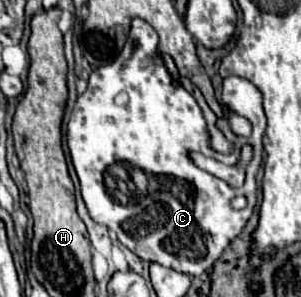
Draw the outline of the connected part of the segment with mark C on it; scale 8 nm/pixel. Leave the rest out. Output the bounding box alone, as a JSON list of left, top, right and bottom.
[67,17,267,277]

